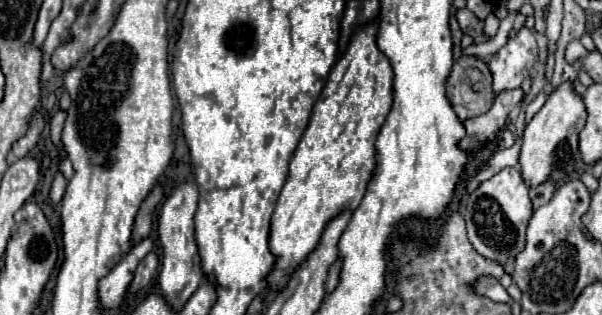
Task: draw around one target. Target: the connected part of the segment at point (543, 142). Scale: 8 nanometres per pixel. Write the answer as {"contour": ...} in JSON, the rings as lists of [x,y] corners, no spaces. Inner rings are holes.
{"contour":[[[562,82],[558,88],[552,90],[540,112],[526,124],[520,150],[522,178],[530,182],[530,186],[538,186],[548,178],[556,182],[564,180],[566,168],[574,164],[574,156],[578,154],[578,134],[584,128],[584,124],[586,106],[582,96],[576,92],[574,82]]]}

